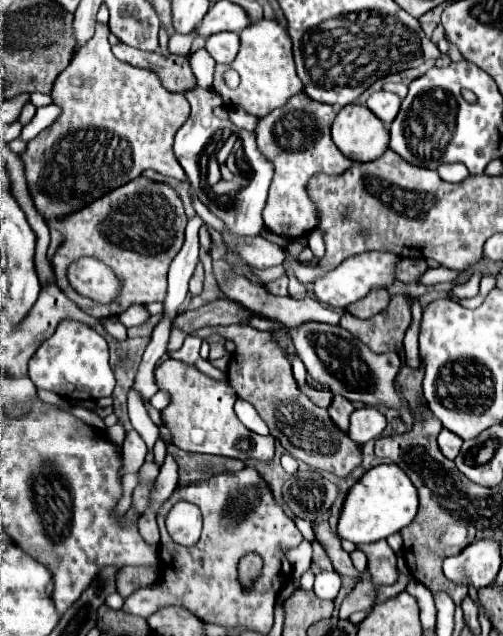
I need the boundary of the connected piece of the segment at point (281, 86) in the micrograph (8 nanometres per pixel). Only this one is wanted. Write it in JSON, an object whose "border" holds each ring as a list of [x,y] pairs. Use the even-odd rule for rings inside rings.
{"border":[[[263,19],[245,27],[241,31],[241,49],[229,67],[241,75],[241,85],[231,91],[223,79],[225,65],[217,65],[213,89],[221,95],[225,105],[239,105],[255,117],[265,117],[269,111],[283,107],[289,97],[297,95],[303,89],[295,73],[295,63],[291,55],[291,39],[277,21]]]}

